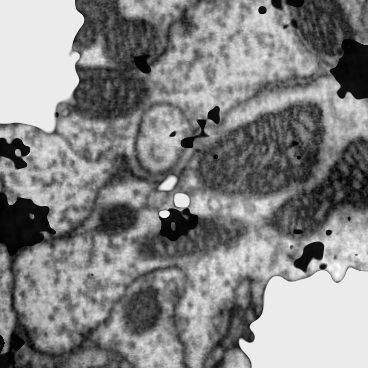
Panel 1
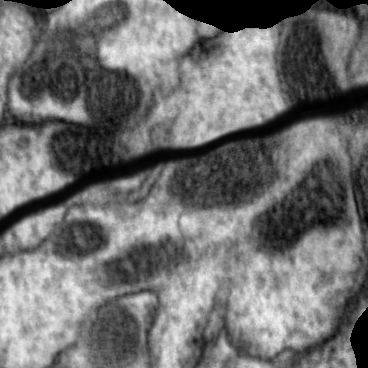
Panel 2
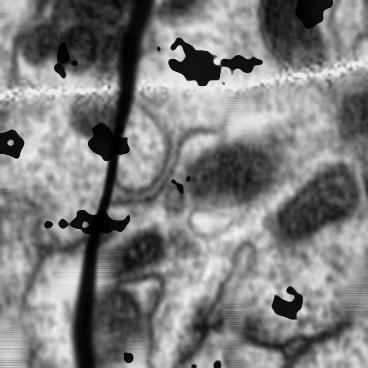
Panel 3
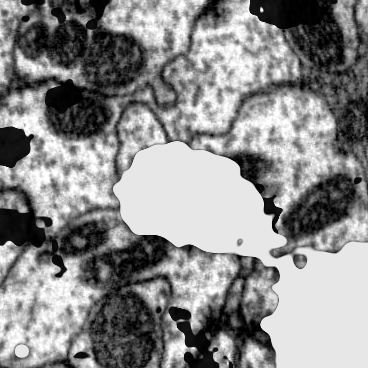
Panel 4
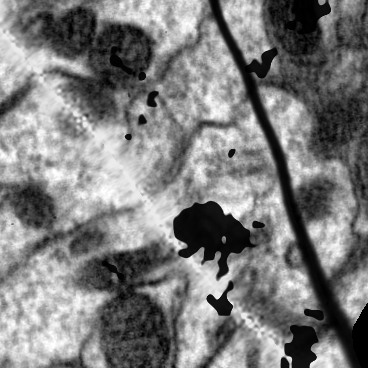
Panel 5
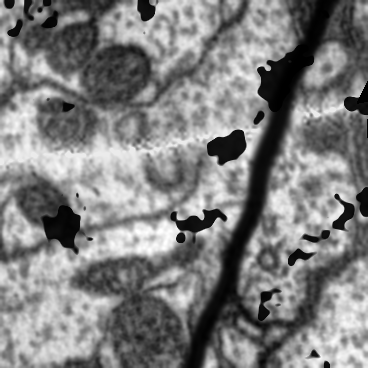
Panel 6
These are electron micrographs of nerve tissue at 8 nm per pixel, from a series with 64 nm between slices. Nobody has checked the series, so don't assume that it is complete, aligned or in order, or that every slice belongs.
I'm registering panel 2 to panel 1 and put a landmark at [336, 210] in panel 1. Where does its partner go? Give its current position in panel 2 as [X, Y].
[306, 229]

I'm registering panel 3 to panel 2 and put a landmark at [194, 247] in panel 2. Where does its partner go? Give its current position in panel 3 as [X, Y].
[205, 243]

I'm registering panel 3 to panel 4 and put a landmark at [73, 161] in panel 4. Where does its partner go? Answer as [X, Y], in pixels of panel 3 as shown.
[94, 162]

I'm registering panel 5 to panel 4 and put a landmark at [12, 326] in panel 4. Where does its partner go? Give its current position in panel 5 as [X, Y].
[23, 329]

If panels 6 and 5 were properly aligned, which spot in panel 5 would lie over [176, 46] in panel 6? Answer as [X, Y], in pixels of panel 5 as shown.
[173, 27]

